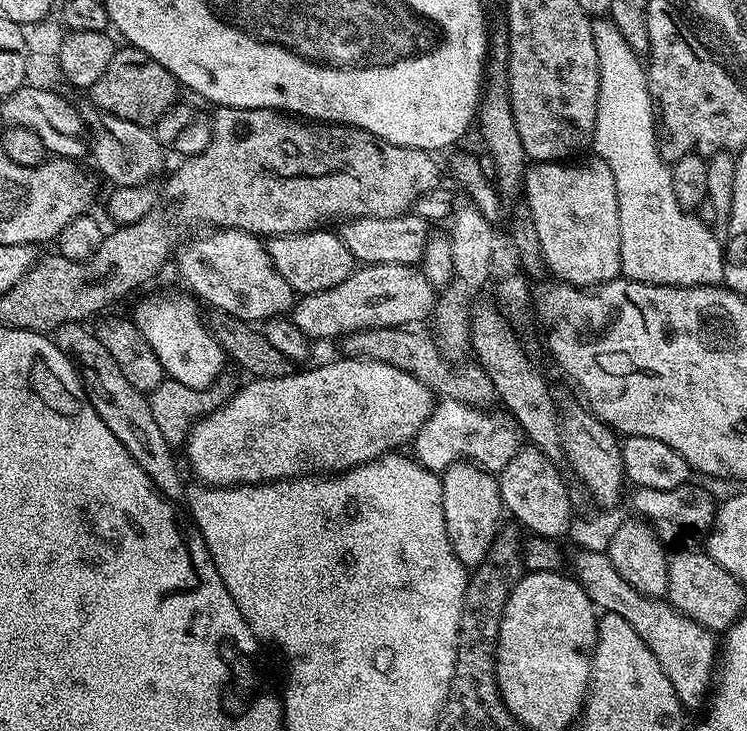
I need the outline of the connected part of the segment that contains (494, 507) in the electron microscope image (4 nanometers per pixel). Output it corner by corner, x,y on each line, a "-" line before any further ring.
457,462
443,472
440,485
442,486
442,510
446,518
446,534
450,538
450,546
454,550
458,562
462,562
465,568
469,570
477,568
486,558
490,546
496,541
496,533
502,527
500,512
502,516
505,507
500,497
499,479
493,473
480,467
479,464

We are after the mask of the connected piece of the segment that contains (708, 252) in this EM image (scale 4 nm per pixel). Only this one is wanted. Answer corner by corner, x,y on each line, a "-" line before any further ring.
596,18
592,20
592,33
594,34
594,50
598,50
598,70
600,71
600,85
598,86
598,114
596,115
596,125
592,135
591,147
596,148
595,155
606,166
610,166
610,174
614,174
614,186
616,187
616,197
618,198
618,226
620,227
620,270
629,280
646,282
647,284
675,284
681,288
695,288
697,284
707,284
716,286
724,278
724,250
722,240
715,236
713,229
703,225
695,214
689,214
685,209
678,206
678,200
674,198
674,186
672,185
672,169
664,162
660,155
660,144
656,140
656,130
658,132
658,116
654,111
654,101
651,90
648,88
648,74
641,57
622,38
622,34
613,26
611,19

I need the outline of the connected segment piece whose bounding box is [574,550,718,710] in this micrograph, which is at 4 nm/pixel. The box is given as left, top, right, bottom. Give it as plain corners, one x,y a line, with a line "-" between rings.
580,550
575,554
574,578
582,585
584,593
590,597
593,605
604,612
622,614
622,618
626,618
626,622
634,626
638,638
642,638
642,642
650,646
654,658
658,658
658,666
662,666
666,678
670,678
670,686
674,686
674,694
685,709
692,710
703,700
705,703
710,692
708,683
711,680
713,683
714,669
718,664
717,637
689,616
683,616
667,599
644,596
637,588
630,586
630,582
626,582
626,578
622,578
622,574
614,570
614,562
610,562
607,552

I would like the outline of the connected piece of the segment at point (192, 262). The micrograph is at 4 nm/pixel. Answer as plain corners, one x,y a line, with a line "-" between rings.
237,228
216,230
208,235
212,236
204,236
193,244
185,243
179,256
185,282
205,305
209,304
209,309
249,322
291,313
292,305
298,299
297,293
293,292
290,282
278,274
261,237
239,232

